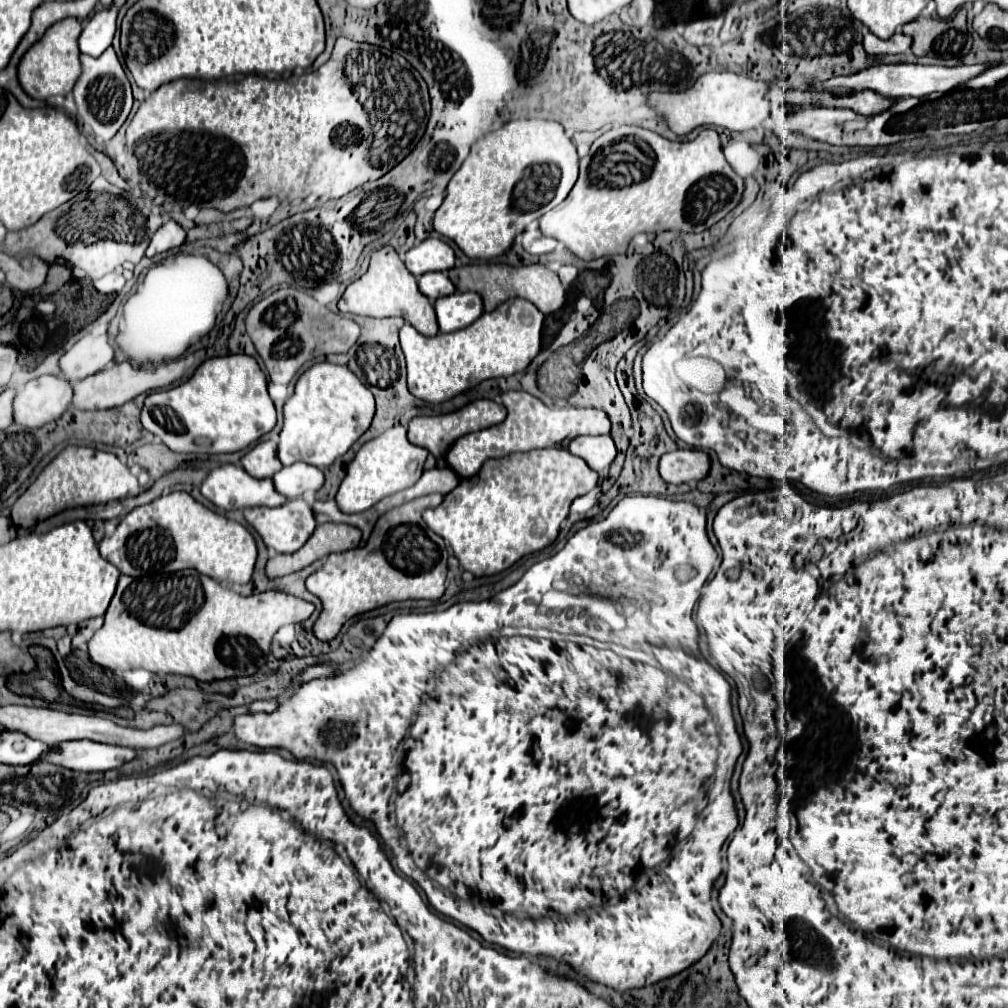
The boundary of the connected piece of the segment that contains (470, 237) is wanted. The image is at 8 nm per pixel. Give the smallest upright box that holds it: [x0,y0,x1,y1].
[433,118,579,260]

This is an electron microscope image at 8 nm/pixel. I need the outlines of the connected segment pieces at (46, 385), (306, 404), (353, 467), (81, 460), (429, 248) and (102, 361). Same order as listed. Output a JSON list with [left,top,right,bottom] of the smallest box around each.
[[13,376,71,428],[279,362,375,468],[337,426,427,514],[11,446,141,528],[405,238,455,276],[59,334,113,382]]

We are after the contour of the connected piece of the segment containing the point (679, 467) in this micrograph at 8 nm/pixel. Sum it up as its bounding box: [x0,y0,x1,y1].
[659,450,711,484]

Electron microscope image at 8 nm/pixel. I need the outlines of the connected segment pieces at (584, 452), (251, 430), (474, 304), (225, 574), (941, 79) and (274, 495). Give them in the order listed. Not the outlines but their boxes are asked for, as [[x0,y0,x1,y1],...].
[[567,434,617,472],[141,354,277,454],[435,292,483,332],[99,490,257,584],[811,64,991,98],[201,464,287,512]]

